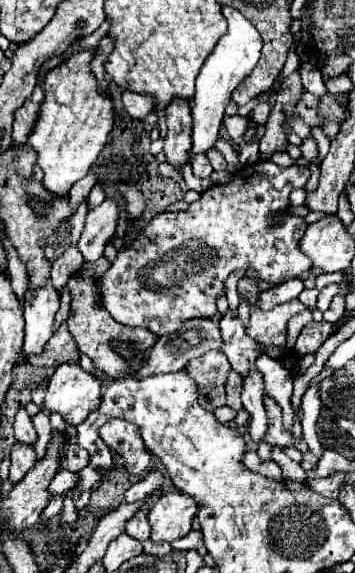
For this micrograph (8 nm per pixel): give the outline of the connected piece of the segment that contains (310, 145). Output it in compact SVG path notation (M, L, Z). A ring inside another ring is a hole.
M310 134L308 138L304 138L304 144L300 146L300 150L302 150L302 154L304 154L304 158L306 160L316 160L318 158L318 148L316 148L316 140L314 140L314 136Z

